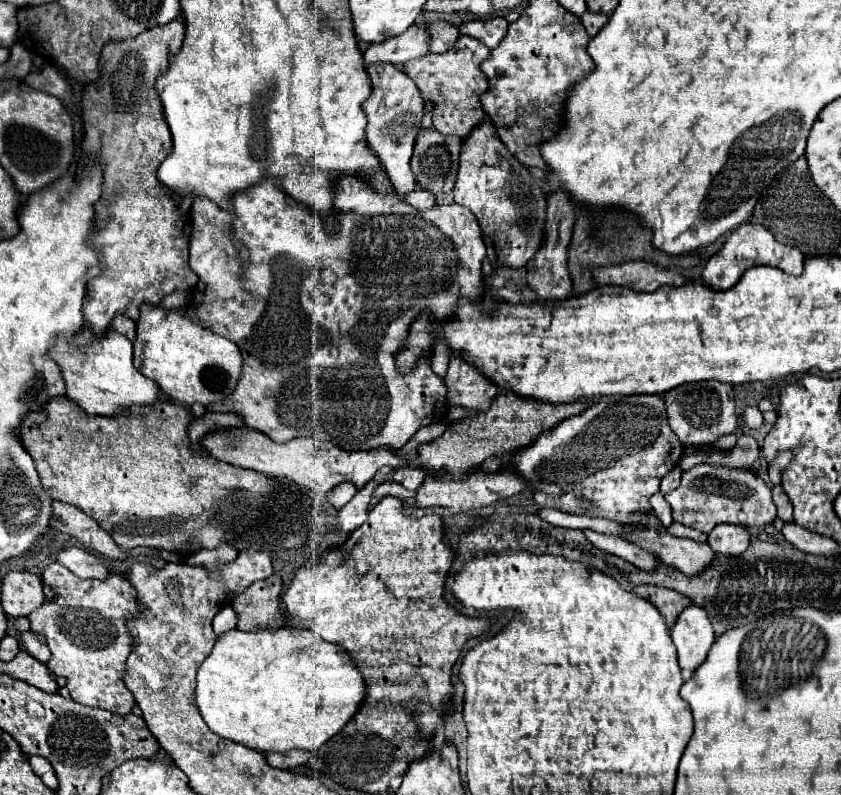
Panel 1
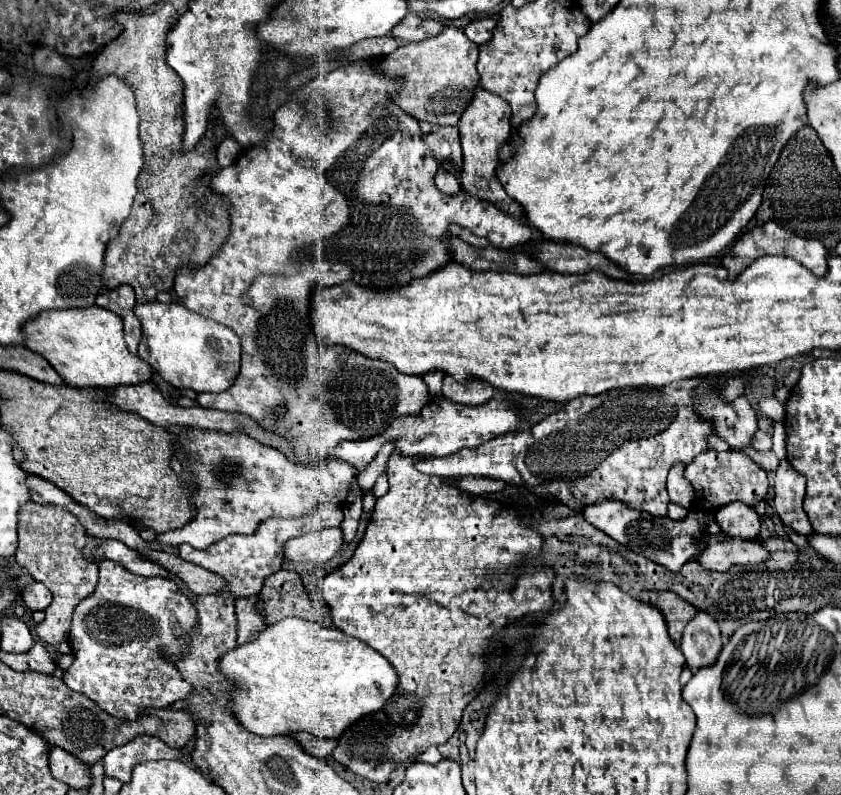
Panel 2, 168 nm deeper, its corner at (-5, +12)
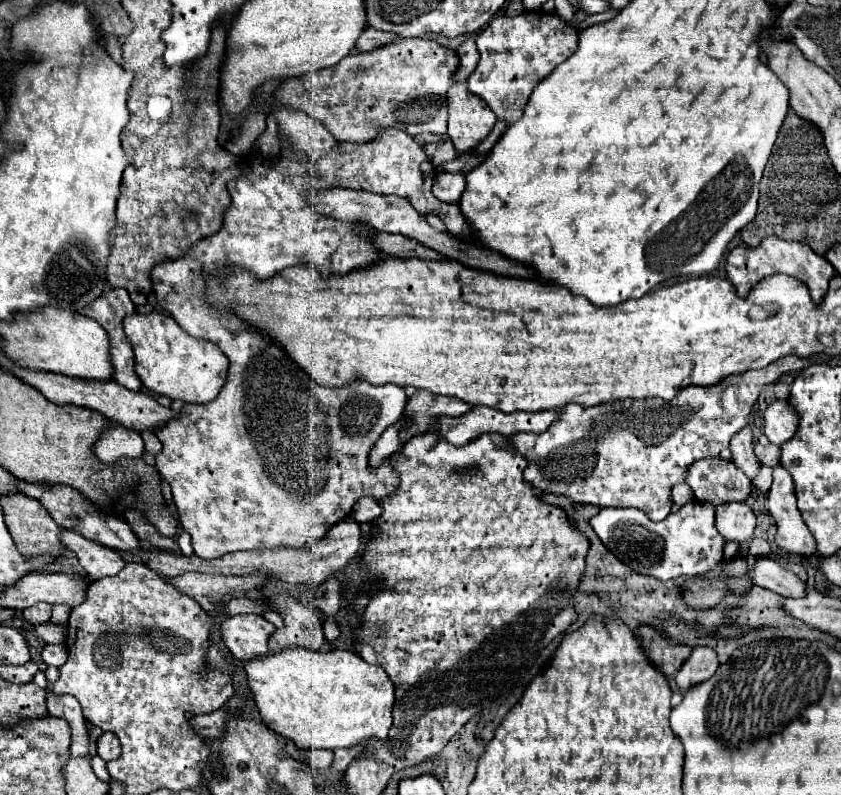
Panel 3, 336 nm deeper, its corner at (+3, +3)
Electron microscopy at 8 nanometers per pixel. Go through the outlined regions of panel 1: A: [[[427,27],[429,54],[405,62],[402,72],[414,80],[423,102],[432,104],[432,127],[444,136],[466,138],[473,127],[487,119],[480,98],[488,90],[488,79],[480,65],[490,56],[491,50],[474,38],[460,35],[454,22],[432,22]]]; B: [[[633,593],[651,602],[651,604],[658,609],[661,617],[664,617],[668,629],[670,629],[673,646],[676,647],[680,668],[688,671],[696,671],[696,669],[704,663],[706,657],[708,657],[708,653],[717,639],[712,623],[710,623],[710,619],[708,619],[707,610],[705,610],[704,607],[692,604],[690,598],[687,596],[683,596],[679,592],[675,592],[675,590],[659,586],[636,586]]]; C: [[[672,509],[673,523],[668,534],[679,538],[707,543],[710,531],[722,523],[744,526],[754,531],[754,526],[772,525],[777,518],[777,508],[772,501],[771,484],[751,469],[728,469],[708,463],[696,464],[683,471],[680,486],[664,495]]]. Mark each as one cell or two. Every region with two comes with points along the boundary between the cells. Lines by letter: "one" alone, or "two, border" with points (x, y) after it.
A: two, border (460, 35), (446, 51), (429, 53)
B: two, border (692, 605), (688, 605), (676, 617), (670, 629)
C: two, border (673, 521), (678, 521), (704, 531), (707, 534)

